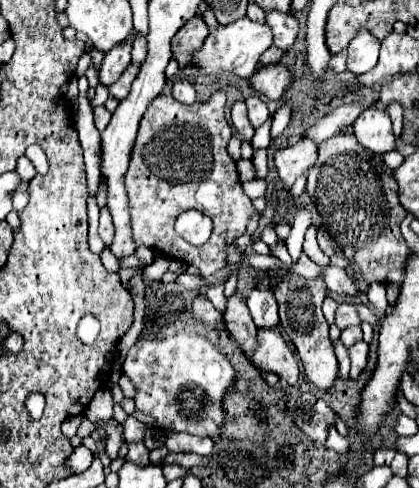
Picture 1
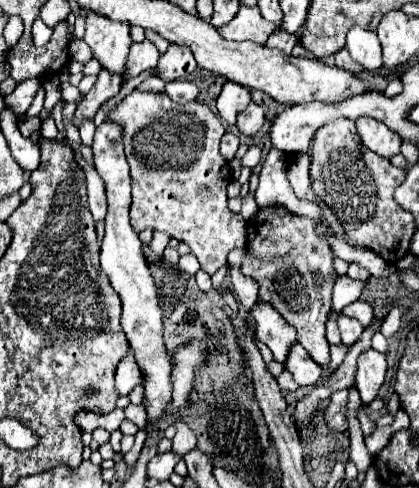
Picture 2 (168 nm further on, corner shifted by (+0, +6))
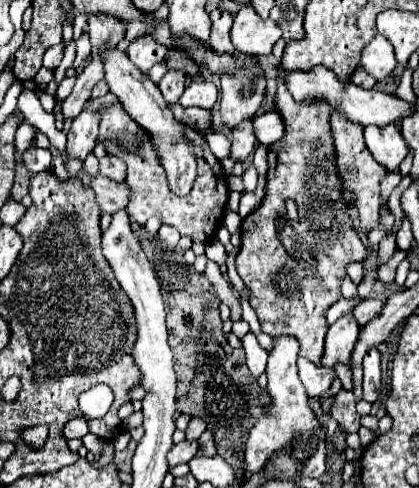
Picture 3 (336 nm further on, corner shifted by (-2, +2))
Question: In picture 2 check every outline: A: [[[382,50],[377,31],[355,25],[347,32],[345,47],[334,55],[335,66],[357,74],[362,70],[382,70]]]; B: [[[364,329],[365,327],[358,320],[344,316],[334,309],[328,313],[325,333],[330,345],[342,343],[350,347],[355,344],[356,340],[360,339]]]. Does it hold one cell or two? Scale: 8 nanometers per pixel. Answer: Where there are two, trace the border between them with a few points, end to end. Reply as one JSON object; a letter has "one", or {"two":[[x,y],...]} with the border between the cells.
{"A":{"two":[[345,46],[349,55],[364,68]]},"B":{"two":[[339,313],[336,327],[341,342]]}}

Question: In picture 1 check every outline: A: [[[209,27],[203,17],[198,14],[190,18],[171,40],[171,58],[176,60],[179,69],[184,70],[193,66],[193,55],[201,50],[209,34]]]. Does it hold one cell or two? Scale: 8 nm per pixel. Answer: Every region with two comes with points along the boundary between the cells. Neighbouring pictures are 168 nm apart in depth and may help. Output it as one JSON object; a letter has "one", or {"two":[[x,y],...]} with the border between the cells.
{"A":"one"}

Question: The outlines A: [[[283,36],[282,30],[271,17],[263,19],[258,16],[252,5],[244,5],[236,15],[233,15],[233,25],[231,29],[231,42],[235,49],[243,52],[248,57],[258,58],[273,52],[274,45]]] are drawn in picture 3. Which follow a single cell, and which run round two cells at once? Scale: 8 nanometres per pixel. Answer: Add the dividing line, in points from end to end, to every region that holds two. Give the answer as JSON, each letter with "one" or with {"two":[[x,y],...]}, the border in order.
{"A":"one"}

